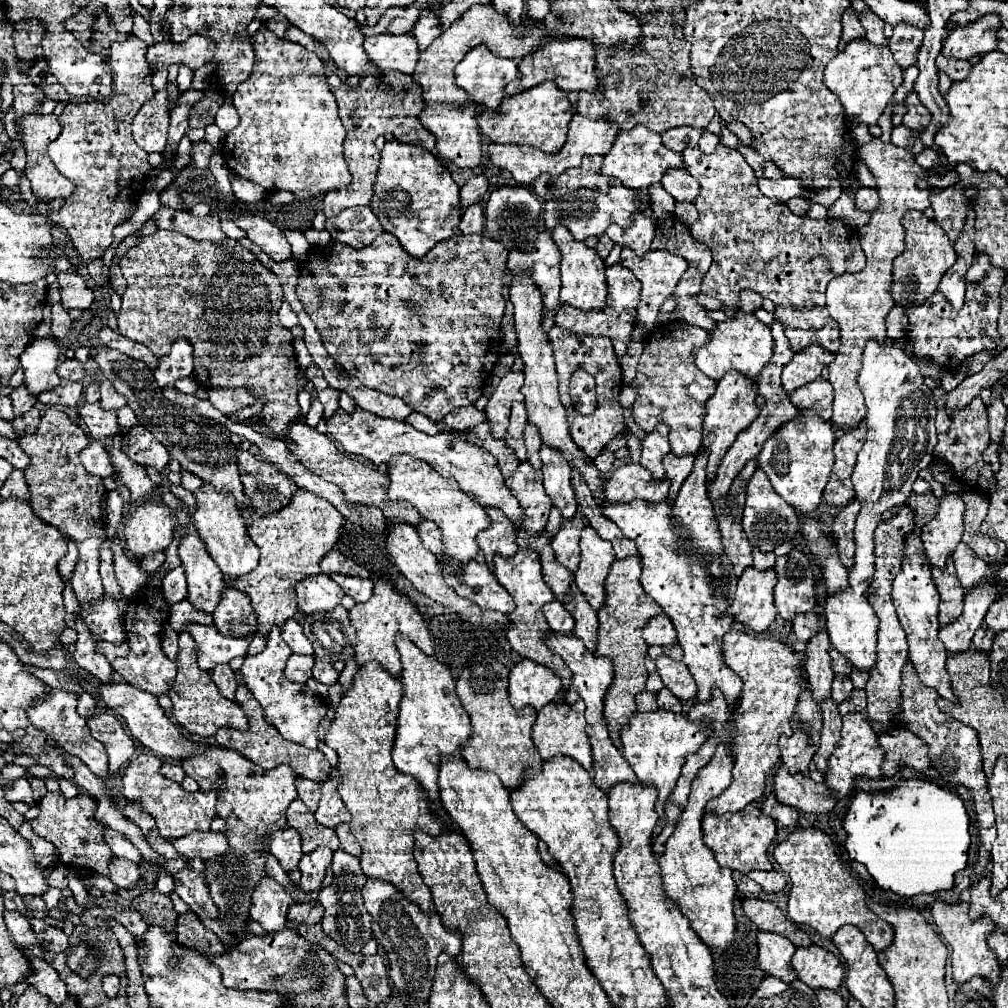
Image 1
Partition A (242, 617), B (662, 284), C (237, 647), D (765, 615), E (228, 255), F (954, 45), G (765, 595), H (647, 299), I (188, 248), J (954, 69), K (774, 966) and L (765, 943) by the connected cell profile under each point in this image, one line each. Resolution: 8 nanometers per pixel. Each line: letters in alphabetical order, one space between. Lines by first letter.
A
B H
C
D G
E I
F
J
K L

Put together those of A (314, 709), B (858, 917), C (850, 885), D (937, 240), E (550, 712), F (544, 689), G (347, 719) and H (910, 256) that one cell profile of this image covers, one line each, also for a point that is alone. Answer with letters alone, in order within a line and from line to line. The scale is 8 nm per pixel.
A
B C
D H
E
F
G

